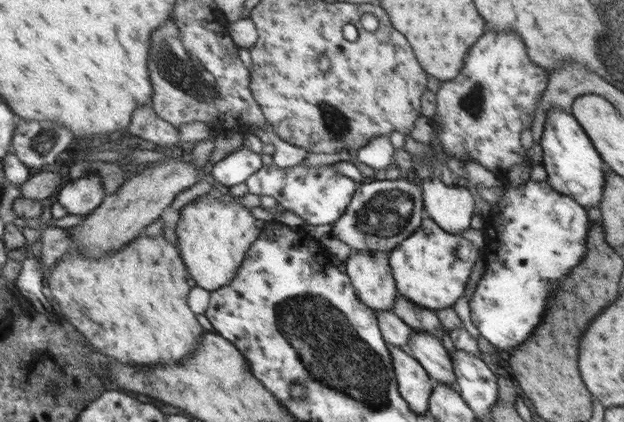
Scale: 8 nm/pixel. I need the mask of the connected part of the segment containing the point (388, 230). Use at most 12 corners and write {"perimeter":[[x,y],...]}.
{"perimeter":[[366,180],[332,236],[390,253],[426,217],[422,185]]}

